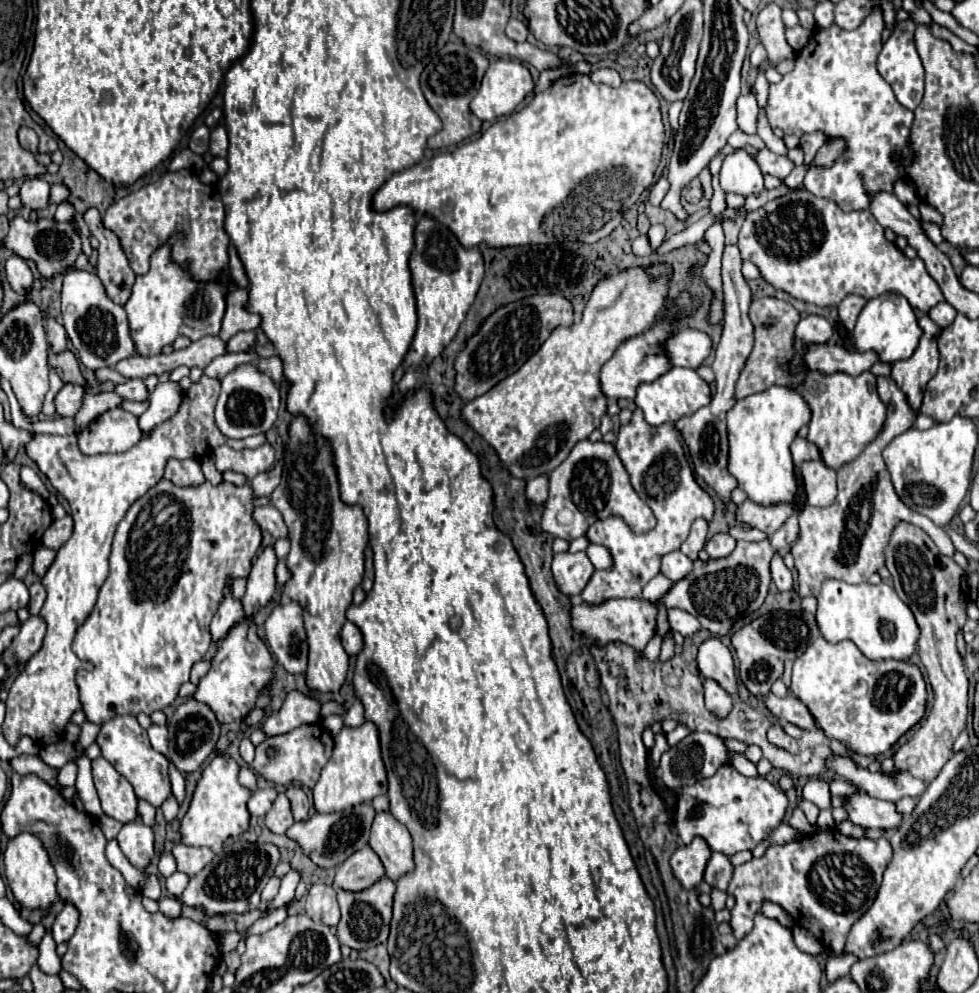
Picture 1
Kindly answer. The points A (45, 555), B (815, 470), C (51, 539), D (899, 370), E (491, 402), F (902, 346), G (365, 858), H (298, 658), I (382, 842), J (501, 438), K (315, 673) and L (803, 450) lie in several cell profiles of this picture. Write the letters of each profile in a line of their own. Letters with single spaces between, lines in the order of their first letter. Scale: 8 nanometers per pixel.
A
B
C
D
E J
F
G
H
I
K
L

